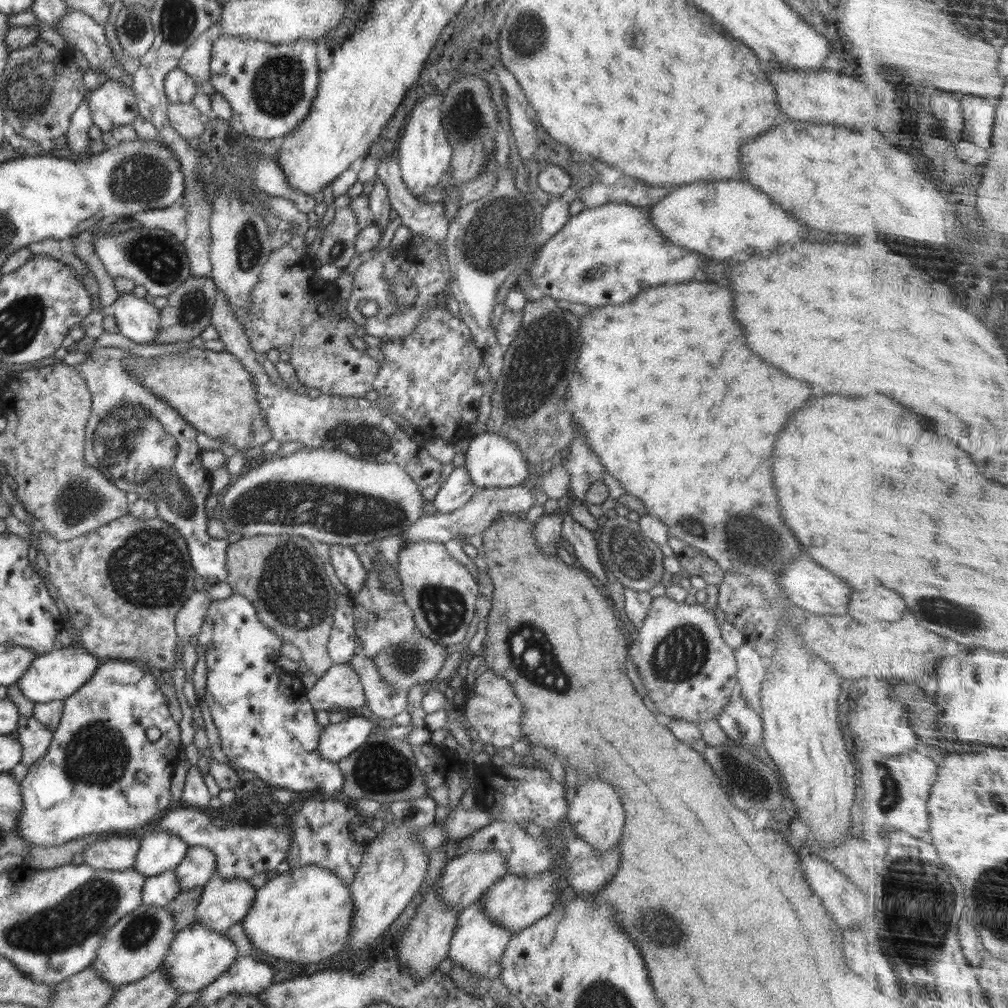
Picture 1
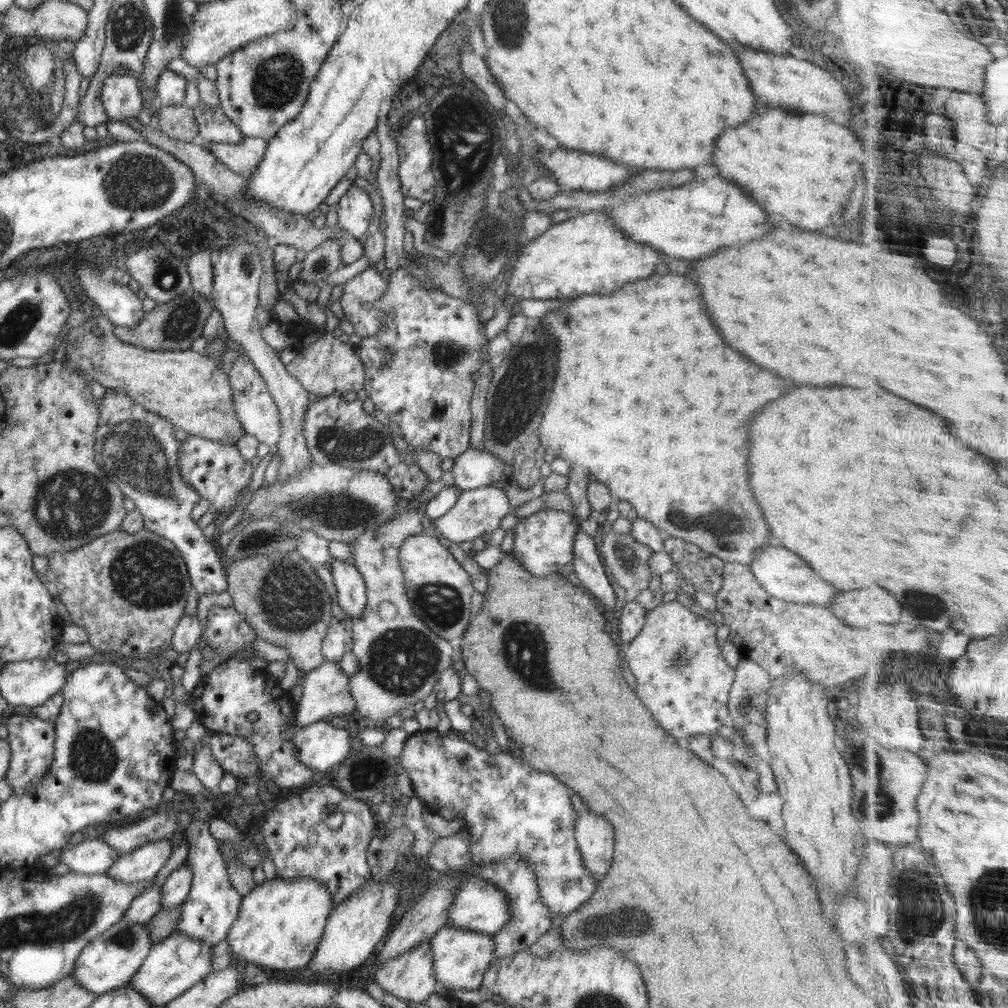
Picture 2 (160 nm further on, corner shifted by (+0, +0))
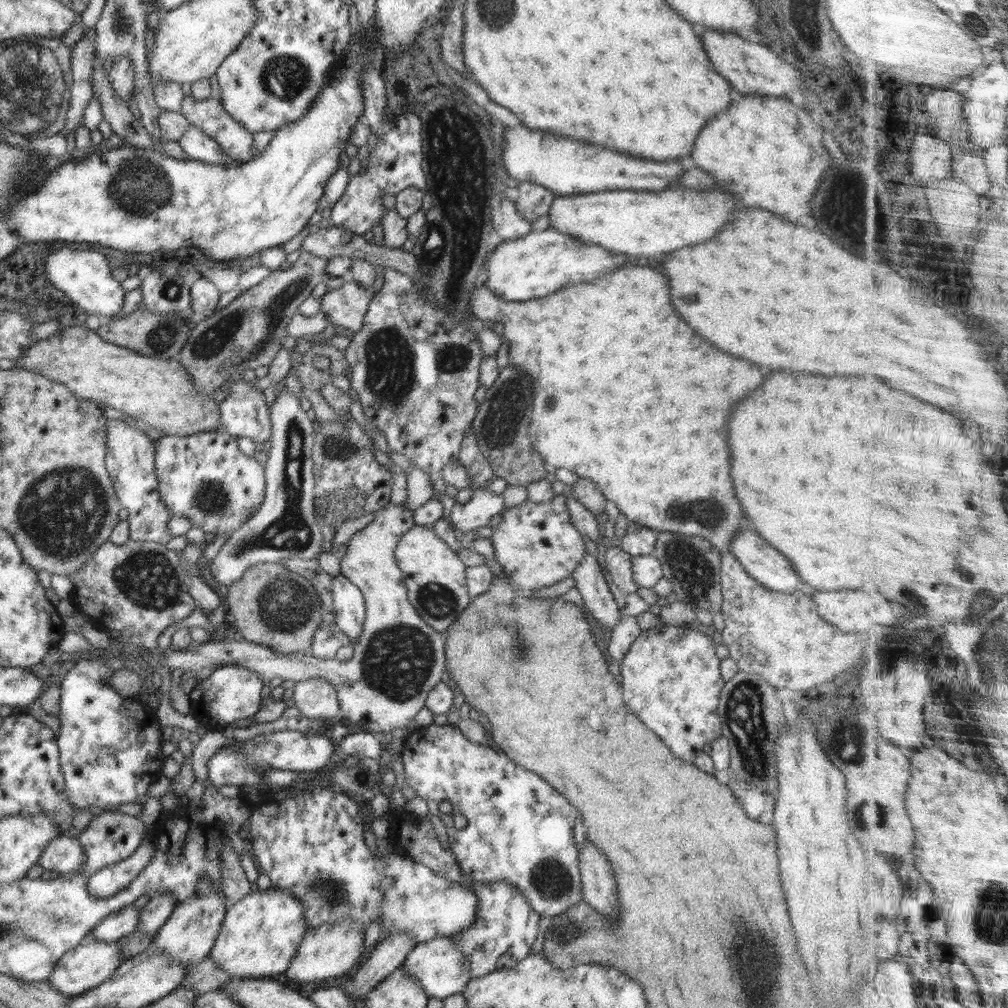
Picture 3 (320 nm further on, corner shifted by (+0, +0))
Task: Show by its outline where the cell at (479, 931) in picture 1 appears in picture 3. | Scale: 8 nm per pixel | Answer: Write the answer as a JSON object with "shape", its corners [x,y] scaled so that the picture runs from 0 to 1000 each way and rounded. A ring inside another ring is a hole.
{"shape":[[[433,929],[433,931],[411,938],[398,956],[404,966],[414,970],[416,977],[425,986],[425,991],[442,991],[448,986],[457,985],[466,974],[467,964],[463,956],[463,948],[453,940],[448,929]]]}

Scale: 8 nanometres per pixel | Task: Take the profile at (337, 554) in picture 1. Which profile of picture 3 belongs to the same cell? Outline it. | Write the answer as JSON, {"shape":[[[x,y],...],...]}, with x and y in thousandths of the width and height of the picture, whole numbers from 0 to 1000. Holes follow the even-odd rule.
{"shape":[[[338,568],[329,574],[329,589],[333,619],[351,640],[358,632],[362,616],[360,589]]]}

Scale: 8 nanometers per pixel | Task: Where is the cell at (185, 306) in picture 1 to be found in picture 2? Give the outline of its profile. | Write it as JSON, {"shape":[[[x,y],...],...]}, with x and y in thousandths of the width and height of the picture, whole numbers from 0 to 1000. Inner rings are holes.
{"shape":[[[188,285],[173,298],[156,302],[151,308],[144,310],[140,319],[132,324],[114,322],[112,330],[125,341],[150,348],[187,347],[194,335],[201,333],[201,325],[210,307],[208,293],[200,294]]]}

